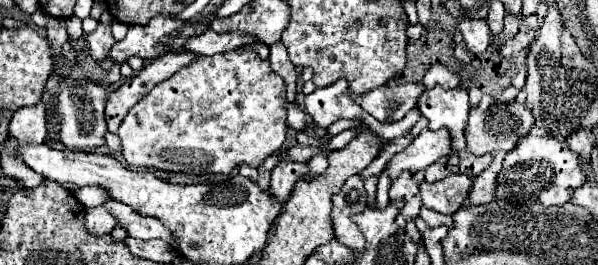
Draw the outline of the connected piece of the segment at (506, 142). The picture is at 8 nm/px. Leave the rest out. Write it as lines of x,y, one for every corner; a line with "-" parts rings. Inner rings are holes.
509,100
509,102
491,102
487,108
483,106
475,106
469,110
469,122
465,128
465,140
467,146
465,150
477,156
483,154
497,154
497,152
511,152
521,138
525,138
529,134
529,130
535,124
535,116
533,112
521,102
517,100

